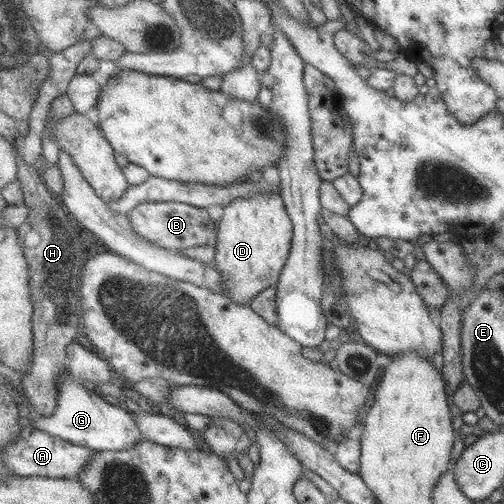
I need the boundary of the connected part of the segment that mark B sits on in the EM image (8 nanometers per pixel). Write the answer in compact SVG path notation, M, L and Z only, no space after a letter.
M143 202L130 213L131 224L147 240L159 246L184 252L187 249L209 244L211 236L218 238L218 224L205 208L199 208L185 202Z

